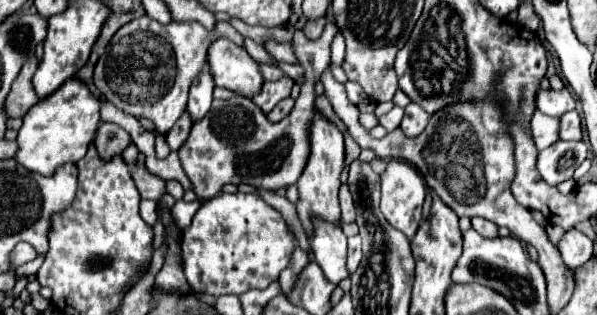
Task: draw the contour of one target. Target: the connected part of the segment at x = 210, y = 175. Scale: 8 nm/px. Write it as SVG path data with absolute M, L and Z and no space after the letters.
M334 22L324 26L318 40L304 38L302 30L294 32L292 52L304 68L304 82L300 84L300 96L296 98L290 116L284 120L272 124L250 98L234 96L230 100L214 100L208 116L192 126L190 136L178 154L200 202L214 198L224 184L250 184L264 190L278 190L296 184L310 156L310 126L316 114L314 86L330 64L330 42L336 32L338 28Z

